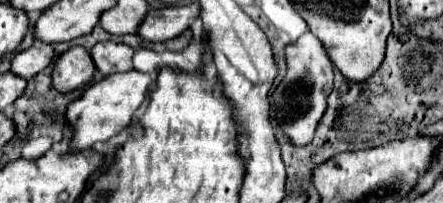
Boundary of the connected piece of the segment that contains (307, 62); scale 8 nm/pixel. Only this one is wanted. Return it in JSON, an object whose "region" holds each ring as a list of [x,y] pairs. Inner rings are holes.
{"region":[[[310,33],[302,35],[296,43],[286,47],[286,65],[288,73],[274,93],[290,93],[290,127],[286,129],[286,135],[296,145],[306,145],[312,141],[314,129],[322,119],[322,113],[326,111],[324,105],[332,89],[334,65],[322,43]]]}

